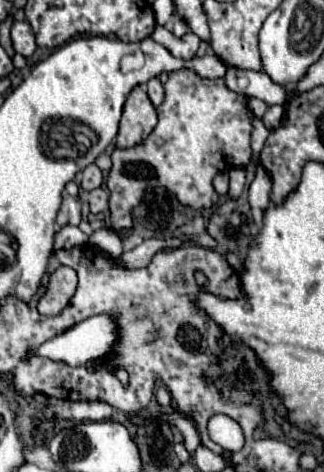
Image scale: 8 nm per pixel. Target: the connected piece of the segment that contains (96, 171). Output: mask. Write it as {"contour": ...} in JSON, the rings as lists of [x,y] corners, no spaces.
{"contour":[[[87,165],[83,169],[83,179],[81,179],[81,187],[85,191],[93,191],[97,187],[101,187],[103,183],[103,175],[101,175],[101,169],[97,165]]]}

